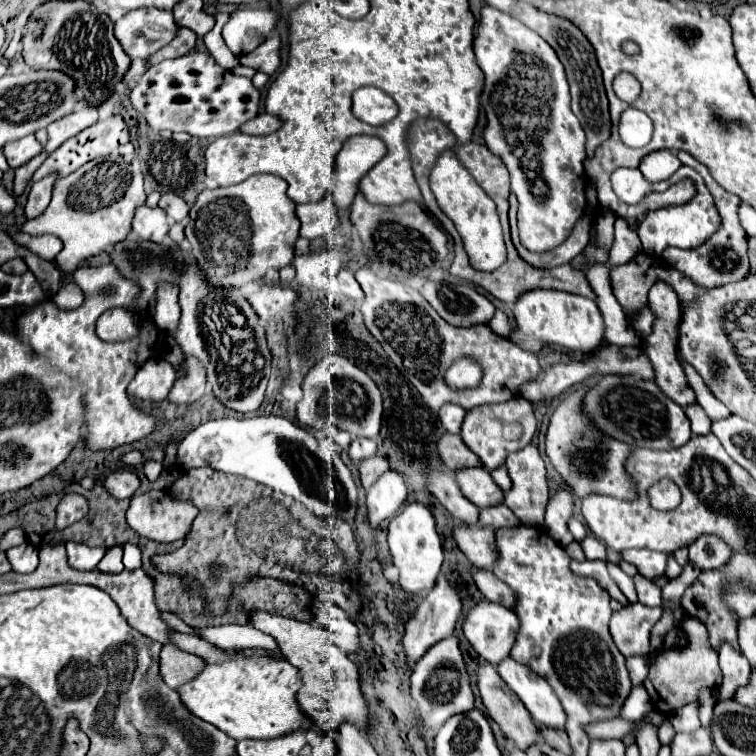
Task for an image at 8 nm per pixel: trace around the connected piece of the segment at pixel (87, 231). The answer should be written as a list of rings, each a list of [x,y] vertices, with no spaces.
[[[113,153],[107,155],[103,159],[93,159],[89,163],[85,163],[83,167],[79,167],[75,173],[69,173],[61,179],[57,179],[57,185],[53,187],[53,197],[49,207],[35,219],[28,220],[23,225],[23,233],[29,235],[55,235],[63,241],[63,249],[57,255],[57,265],[61,269],[61,273],[72,273],[79,263],[91,255],[97,255],[101,251],[107,251],[109,247],[113,247],[117,241],[125,239],[131,231],[131,219],[133,213],[139,205],[145,203],[145,189],[143,189],[143,173],[141,171],[133,171],[133,167],[129,163],[123,161],[121,155]]]

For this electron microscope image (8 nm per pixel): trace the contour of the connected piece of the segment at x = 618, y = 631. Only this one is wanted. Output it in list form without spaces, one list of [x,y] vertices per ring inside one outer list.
[[[640,602],[622,607],[613,613],[609,631],[619,651],[629,655],[649,655],[653,625],[661,617],[661,607],[647,607]]]

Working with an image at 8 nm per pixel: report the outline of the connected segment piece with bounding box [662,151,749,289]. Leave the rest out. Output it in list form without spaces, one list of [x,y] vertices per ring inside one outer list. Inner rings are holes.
[[[679,151],[677,157],[679,157],[679,161],[683,165],[689,165],[689,167],[697,170],[705,183],[707,183],[710,193],[715,197],[717,209],[721,217],[723,217],[723,225],[721,225],[721,231],[707,241],[707,245],[701,245],[697,249],[690,250],[681,250],[679,248],[673,248],[672,250],[672,247],[668,247],[662,254],[663,259],[669,265],[673,265],[675,269],[679,269],[685,275],[689,275],[693,281],[697,281],[705,289],[745,279],[745,275],[749,273],[749,255],[747,255],[747,233],[745,233],[745,229],[739,223],[738,207],[741,204],[741,199],[725,191],[723,187],[719,187],[707,167],[697,161],[695,157],[691,157],[687,151]]]

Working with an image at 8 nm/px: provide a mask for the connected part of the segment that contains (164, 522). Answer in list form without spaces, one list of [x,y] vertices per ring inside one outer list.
[[[147,491],[147,493],[131,499],[131,505],[127,509],[127,523],[135,533],[139,533],[145,539],[177,541],[177,539],[185,537],[185,533],[189,531],[187,527],[195,519],[195,515],[197,515],[195,505],[183,503],[183,501],[173,501],[173,497],[169,497],[167,491]]]

